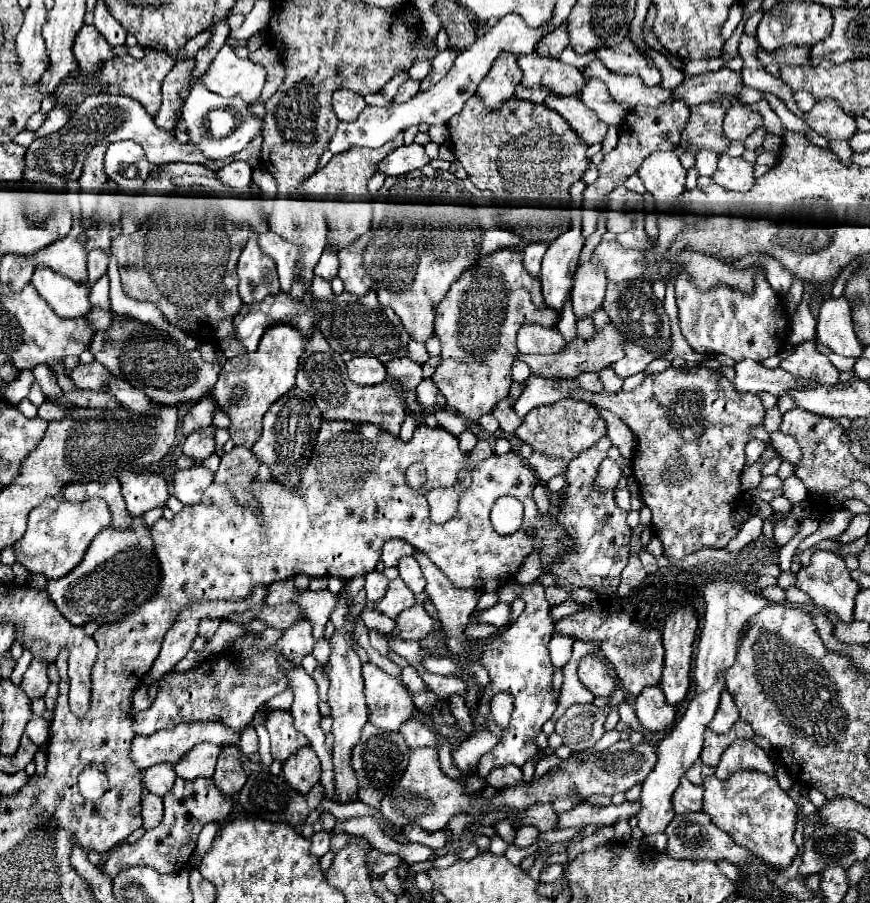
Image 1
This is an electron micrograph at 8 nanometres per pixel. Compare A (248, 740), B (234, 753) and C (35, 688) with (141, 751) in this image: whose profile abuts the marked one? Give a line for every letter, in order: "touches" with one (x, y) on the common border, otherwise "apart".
A: touches (239, 736)
B: touches (228, 744)
C: apart

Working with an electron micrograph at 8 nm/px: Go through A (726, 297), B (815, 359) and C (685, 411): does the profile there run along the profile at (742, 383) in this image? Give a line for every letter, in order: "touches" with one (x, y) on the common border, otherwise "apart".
A: touches (750, 359)
B: touches (795, 376)
C: touches (741, 391)

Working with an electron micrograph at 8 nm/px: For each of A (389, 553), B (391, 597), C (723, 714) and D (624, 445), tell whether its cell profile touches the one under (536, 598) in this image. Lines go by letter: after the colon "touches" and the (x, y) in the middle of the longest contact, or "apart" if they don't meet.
A: apart
B: apart
C: apart
D: apart

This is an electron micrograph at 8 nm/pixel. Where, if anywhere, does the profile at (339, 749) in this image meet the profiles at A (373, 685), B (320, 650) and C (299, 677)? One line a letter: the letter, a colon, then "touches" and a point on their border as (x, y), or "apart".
A: touches (364, 692)
B: touches (330, 649)
C: touches (334, 776)

